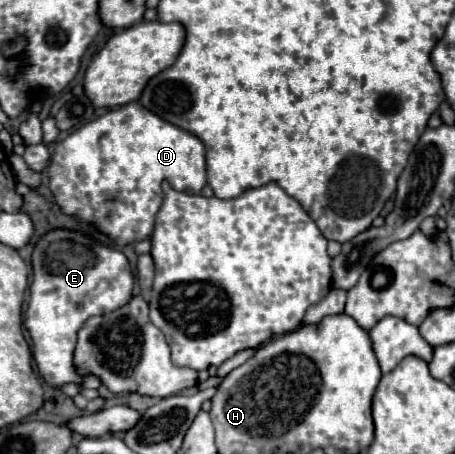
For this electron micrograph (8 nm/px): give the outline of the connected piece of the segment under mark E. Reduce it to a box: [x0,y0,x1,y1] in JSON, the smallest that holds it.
[25,229,135,387]

